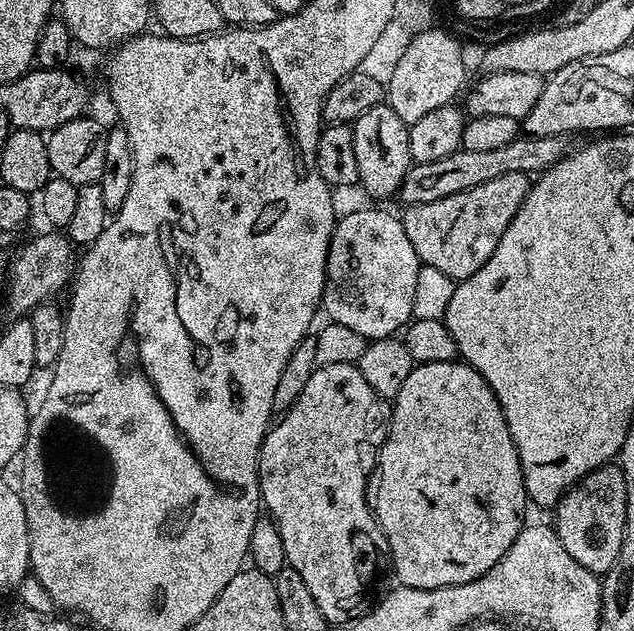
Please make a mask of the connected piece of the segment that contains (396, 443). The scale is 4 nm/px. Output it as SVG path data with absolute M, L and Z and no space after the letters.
M462 359L416 364L411 369L409 378L405 378L401 390L395 395L389 435L382 448L378 449L377 456L379 456L379 489L376 492L374 489L373 492L373 511L375 519L379 521L381 530L391 547L391 566L394 579L402 587L448 588L465 582L473 582L486 574L504 556L509 550L509 546L513 546L519 531L525 527L525 521L528 519L526 516L529 501L517 446L513 442L513 434L509 434L505 414L501 410L493 390L485 382L485 378L481 378L481 374L477 374L477 370L473 370L473 366L463 363Z

